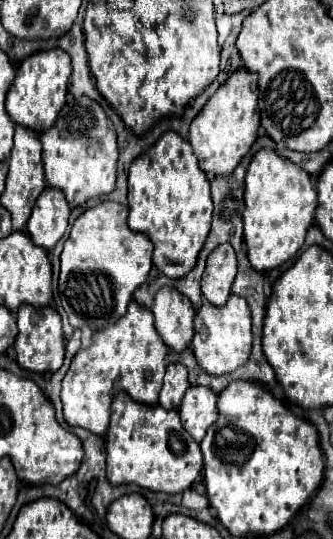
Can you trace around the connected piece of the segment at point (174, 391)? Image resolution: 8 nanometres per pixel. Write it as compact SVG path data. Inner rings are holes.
M173 363L167 367L163 389L159 393L159 405L165 409L179 409L181 399L189 387L187 381L187 369L181 363Z

